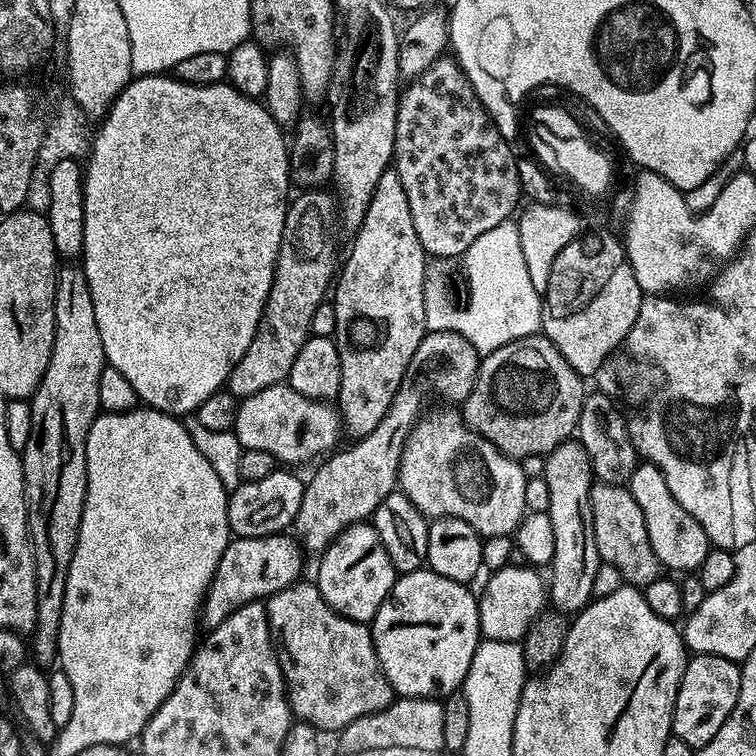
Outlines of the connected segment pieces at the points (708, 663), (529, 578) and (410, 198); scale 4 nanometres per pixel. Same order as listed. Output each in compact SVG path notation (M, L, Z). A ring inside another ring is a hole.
M693 655L684 665L682 682L678 686L676 705L672 715L672 735L682 738L692 749L706 746L718 730L722 730L722 722L730 718L740 693L741 665L735 660L727 660L721 656Z
M509 566L498 568L484 584L484 593L479 593L478 622L483 639L510 642L523 641L526 630L534 618L546 608L546 580L532 566Z
M441 58L432 63L424 72L411 79L408 85L401 91L398 108L398 118L395 120L395 150L393 152L393 167L402 181L402 188L406 193L406 200L410 207L410 216L413 219L414 230L417 231L418 240L422 242L425 255L438 258L461 257L467 248L473 244L474 240L481 237L488 230L501 224L502 221L509 219L513 214L518 200L522 198L520 190L520 179L518 178L516 154L513 154L507 137L501 135L496 124L490 118L481 100L477 96L469 78L461 69L458 62L452 58Z

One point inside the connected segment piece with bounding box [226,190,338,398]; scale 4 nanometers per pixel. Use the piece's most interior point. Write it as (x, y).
(306, 264)

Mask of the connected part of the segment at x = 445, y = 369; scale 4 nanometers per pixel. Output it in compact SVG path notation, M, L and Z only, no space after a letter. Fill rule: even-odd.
M425 331L410 366L406 366L404 381L400 384L390 410L363 438L352 442L345 452L336 450L312 477L307 477L302 494L302 506L294 521L294 532L309 553L319 554L336 539L339 532L352 524L367 521L386 494L397 491L400 479L400 455L408 431L421 413L422 400L427 392L441 392L452 400L463 402L474 390L480 373L481 353L457 332Z

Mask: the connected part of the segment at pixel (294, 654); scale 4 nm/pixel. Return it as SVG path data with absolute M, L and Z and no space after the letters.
M297 582L286 590L278 590L266 601L272 648L284 675L284 687L293 717L315 729L339 733L341 728L350 726L350 722L358 718L386 710L386 706L390 706L394 699L392 683L378 662L371 627L338 614L322 598L315 583L304 583Z

